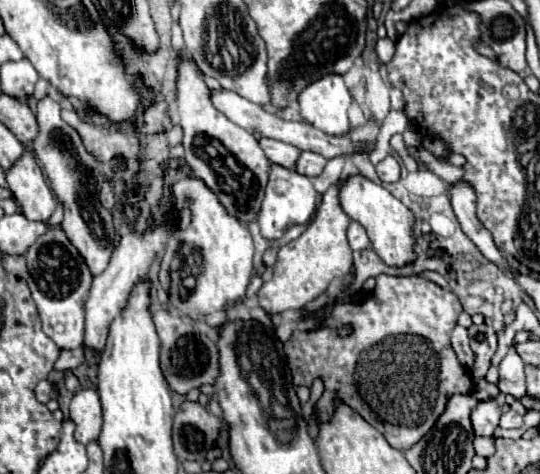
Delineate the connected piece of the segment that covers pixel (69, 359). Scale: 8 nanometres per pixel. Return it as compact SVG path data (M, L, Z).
M80 346L76 350L62 350L54 368L56 370L72 370L76 366L80 366L84 360L86 360L86 346Z

